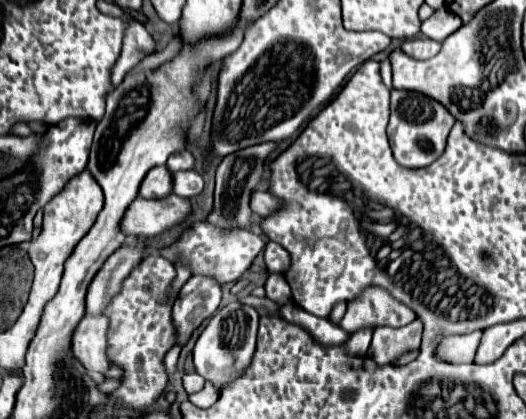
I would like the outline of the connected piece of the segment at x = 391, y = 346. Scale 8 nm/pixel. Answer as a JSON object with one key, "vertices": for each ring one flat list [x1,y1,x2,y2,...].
{"vertices":[[418,319,400,329,382,326,373,330,368,355,372,355,376,365,392,365,404,353,420,349,420,337,422,323]]}

